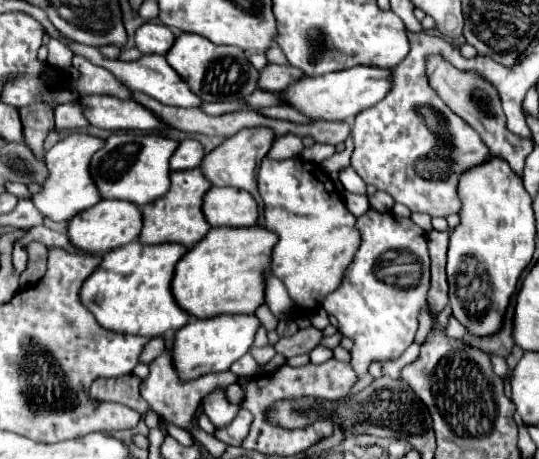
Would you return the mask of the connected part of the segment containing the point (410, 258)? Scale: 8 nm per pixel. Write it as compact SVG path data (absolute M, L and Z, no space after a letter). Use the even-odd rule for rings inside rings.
M368 208L356 224L362 232L362 244L356 252L354 264L350 266L350 272L346 272L342 288L326 296L322 304L330 316L336 316L338 330L354 340L350 352L358 382L346 398L356 396L371 384L368 364L372 360L396 360L414 342L418 312L420 308L426 308L426 294L430 288L430 258L426 234L420 226L410 218L400 218L392 212L378 212L374 208ZM386 252L392 256L382 256ZM406 272L416 272L416 276L402 276Z

